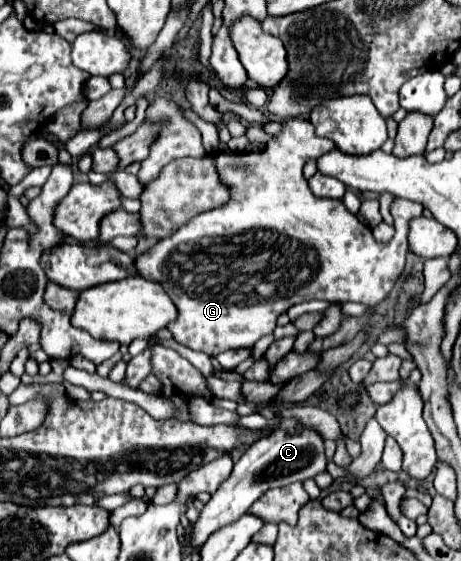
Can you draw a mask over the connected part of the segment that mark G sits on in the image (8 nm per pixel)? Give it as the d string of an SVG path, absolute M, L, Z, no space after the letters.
M293 117L293 119L285 119L281 121L281 131L267 143L265 151L263 153L241 153L241 155L235 155L235 157L229 157L225 153L217 153L217 171L219 171L219 177L225 185L231 187L231 199L227 205L219 207L219 209L213 209L213 211L207 211L207 213L201 213L197 217L193 217L187 225L183 225L181 229L177 229L171 237L167 239L161 239L155 247L151 247L147 253L143 255L137 255L135 257L135 267L137 267L137 273L145 279L151 279L151 281L159 281L165 289L165 293L171 297L171 301L175 303L175 307L179 309L179 317L169 323L169 331L173 333L175 341L179 341L181 345L187 345L191 347L193 351L203 351L207 355L219 355L227 349L237 349L237 347L253 347L263 335L269 335L273 333L275 329L275 321L281 313L285 313L289 307L297 305L297 303L303 303L303 301L311 301L311 299L333 299L333 302L361 302L369 307L374 307L380 303L387 293L393 289L395 281L399 279L401 271L403 271L403 259L407 255L407 235L409 235L409 221L415 219L415 217L421 217L421 211L423 207L419 203L413 203L409 199L396 197L391 204L390 212L395 219L395 237L389 241L389 245L383 245L383 243L377 243L371 235L371 229L367 225L361 225L357 221L357 217L353 213L347 211L347 207L339 201L339 199L321 199L321 197L315 197L311 193L311 189L307 187L307 179L303 177L303 165L309 161L309 159L317 159L325 155L327 151L331 151L335 145L333 141L329 139L323 139L323 137L317 137L313 133L313 125L309 123L309 119L305 117Z

